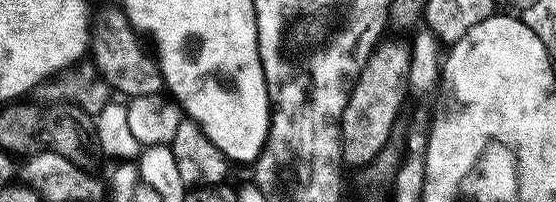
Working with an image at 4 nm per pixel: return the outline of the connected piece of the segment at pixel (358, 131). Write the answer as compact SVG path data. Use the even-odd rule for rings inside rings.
M380 43L365 63L345 103L343 120L339 122L341 157L346 164L347 161L351 165L374 162L388 146L391 128L394 127L395 120L399 117L399 108L403 105L403 84L406 86L409 81L411 50L410 44Z

